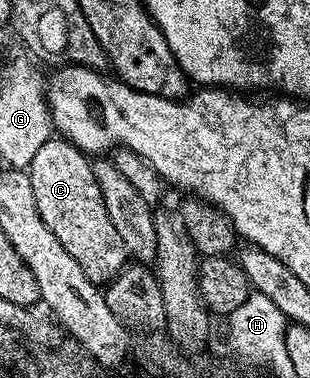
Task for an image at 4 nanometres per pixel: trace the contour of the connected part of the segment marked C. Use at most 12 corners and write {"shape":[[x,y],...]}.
{"shape":[[51,135],[29,167],[40,219],[96,283],[128,254],[91,158]]}

